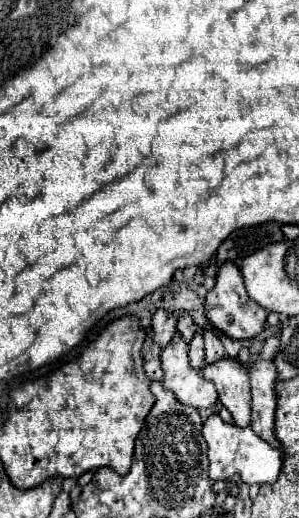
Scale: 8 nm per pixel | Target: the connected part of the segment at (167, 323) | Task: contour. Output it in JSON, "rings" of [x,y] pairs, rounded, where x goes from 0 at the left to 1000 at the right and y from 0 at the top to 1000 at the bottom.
{"rings":[[[532,597],[512,604],[505,616],[505,635],[512,635],[512,658],[532,670],[552,670],[565,662],[565,654],[579,654],[579,647],[592,643],[592,612],[552,597]]]}

